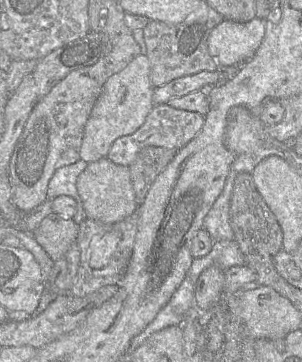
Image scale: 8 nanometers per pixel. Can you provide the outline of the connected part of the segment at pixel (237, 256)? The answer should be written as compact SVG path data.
M235 239L213 243L211 251L199 258L193 258L188 271L188 277L193 284L200 274L212 265L217 265L223 271L236 265L246 265L246 260Z

